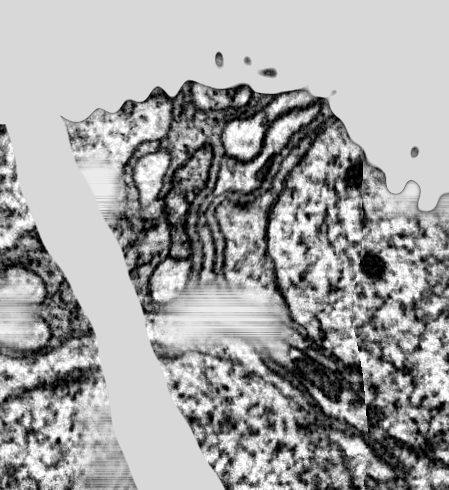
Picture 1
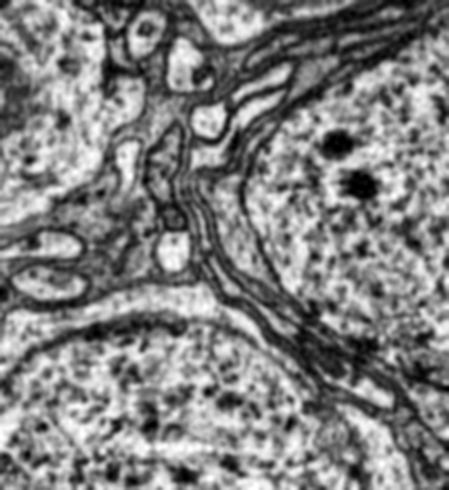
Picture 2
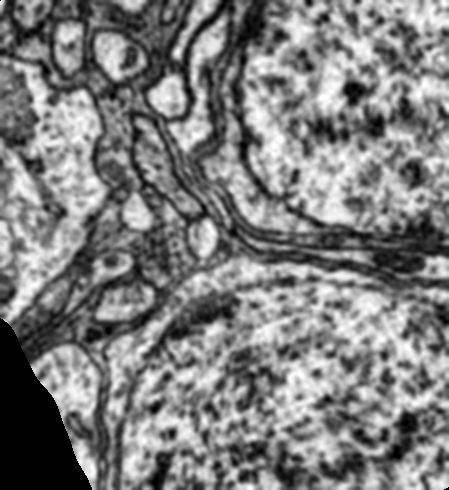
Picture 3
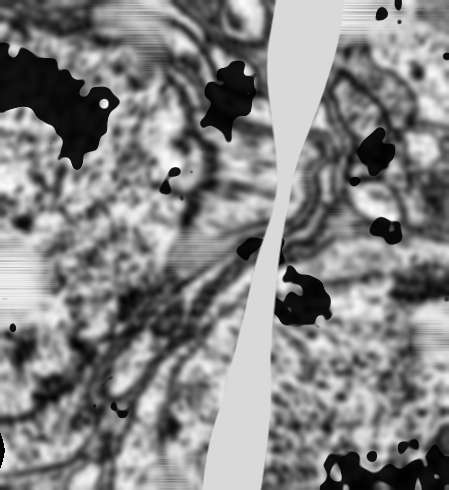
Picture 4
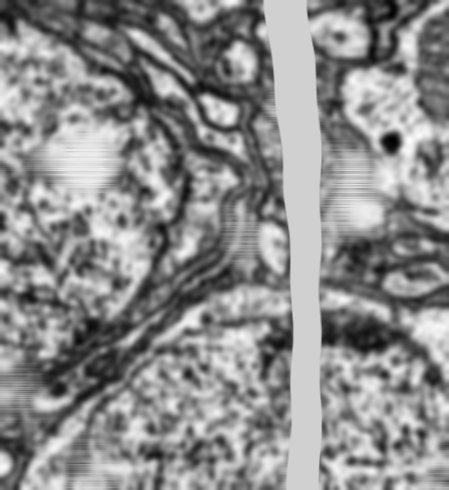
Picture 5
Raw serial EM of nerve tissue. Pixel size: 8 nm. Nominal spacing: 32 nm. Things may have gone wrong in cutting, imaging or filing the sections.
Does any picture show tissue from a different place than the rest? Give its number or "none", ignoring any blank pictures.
none

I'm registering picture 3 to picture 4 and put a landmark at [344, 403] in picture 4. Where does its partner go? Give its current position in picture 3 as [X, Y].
[316, 381]

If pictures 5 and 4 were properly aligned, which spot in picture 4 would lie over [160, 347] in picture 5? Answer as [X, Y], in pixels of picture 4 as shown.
[223, 303]

